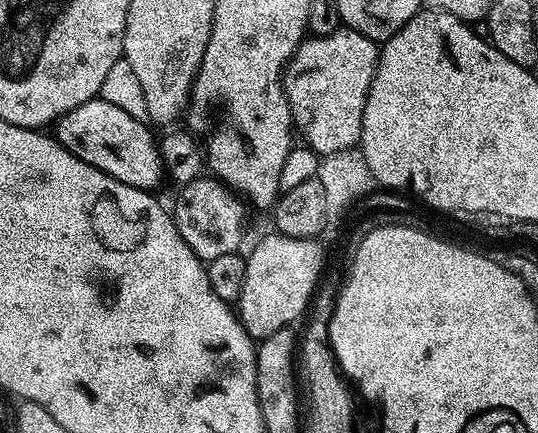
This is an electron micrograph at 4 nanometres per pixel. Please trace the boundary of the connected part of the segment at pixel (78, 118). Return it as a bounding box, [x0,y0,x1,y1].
[56,100,166,190]

